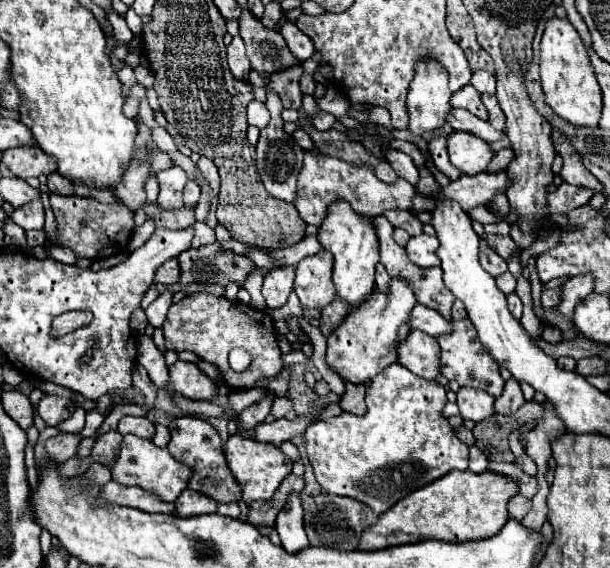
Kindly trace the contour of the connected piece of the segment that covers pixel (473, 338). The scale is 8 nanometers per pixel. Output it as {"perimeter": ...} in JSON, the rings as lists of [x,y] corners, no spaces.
{"perimeter":[[[453,320],[453,332],[447,336],[437,336],[441,354],[439,354],[439,368],[447,380],[457,380],[459,386],[479,388],[489,392],[491,396],[499,398],[505,386],[505,380],[499,374],[499,364],[485,352],[485,346],[477,340],[477,330],[469,320]]]}

